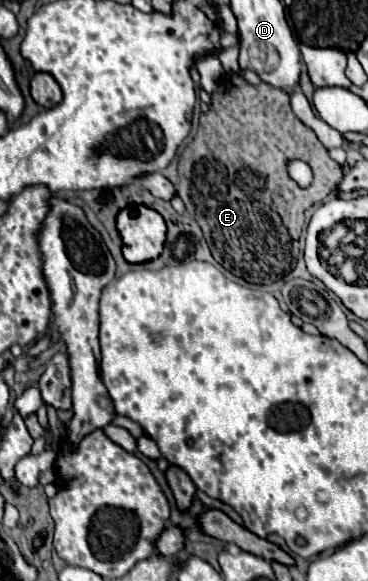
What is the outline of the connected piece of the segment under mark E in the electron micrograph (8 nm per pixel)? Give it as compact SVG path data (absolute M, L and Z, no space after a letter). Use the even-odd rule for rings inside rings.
M225 77L219 89L211 95L213 103L209 113L199 119L199 131L193 143L187 147L189 157L179 159L179 197L185 203L187 213L199 223L203 235L209 243L211 255L233 275L245 279L247 283L269 285L283 279L297 265L299 257L299 235L305 221L305 209L317 201L323 201L333 193L343 181L343 169L335 163L327 149L319 143L311 127L307 127L289 105L289 93L271 87L269 83L249 85L239 77L239 85ZM291 159L305 161L313 171L313 181L309 187L299 187L287 175L287 163Z

